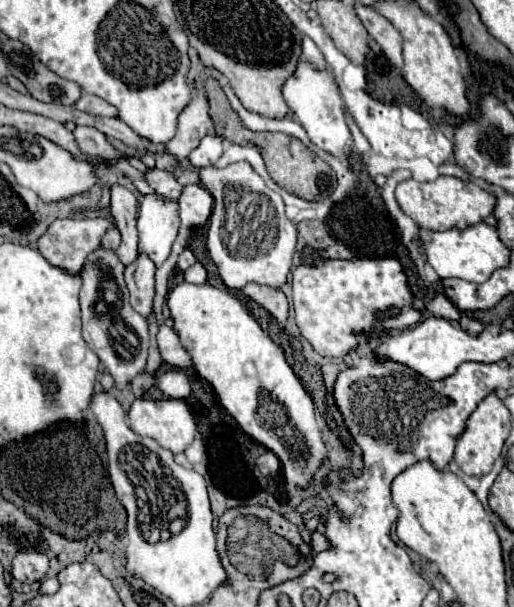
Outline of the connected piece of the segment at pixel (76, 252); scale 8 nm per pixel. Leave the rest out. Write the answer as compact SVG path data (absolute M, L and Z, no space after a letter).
M76 217L76 219L58 219L50 225L48 233L38 241L38 251L42 253L42 257L54 265L54 267L60 267L64 269L68 275L78 275L88 253L94 251L100 241L102 241L102 235L106 233L106 229L114 227L112 221L104 219L104 217Z

